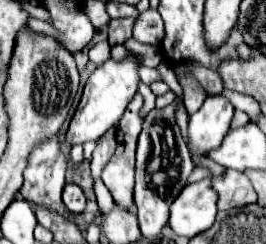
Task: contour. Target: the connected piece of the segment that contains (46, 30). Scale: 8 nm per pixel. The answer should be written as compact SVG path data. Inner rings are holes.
M28 18L26 26L28 26L28 28L32 28L34 32L40 32L40 34L52 34L52 36L56 36L56 30L54 30L48 22L42 22L42 20L36 20L36 18Z

